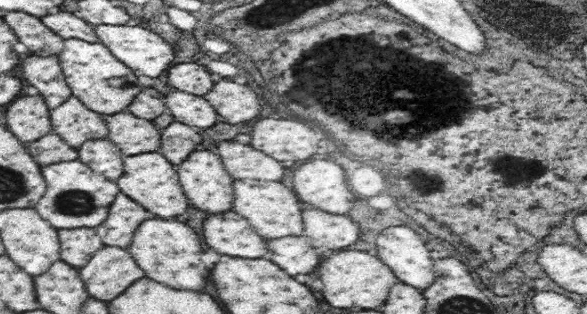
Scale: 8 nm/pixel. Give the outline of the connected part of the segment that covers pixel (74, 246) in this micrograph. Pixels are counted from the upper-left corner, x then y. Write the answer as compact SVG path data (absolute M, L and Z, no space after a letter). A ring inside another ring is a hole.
M68 228L68 230L58 230L60 238L60 258L68 262L74 268L86 266L92 256L104 248L102 240L98 238L98 232L94 228Z

